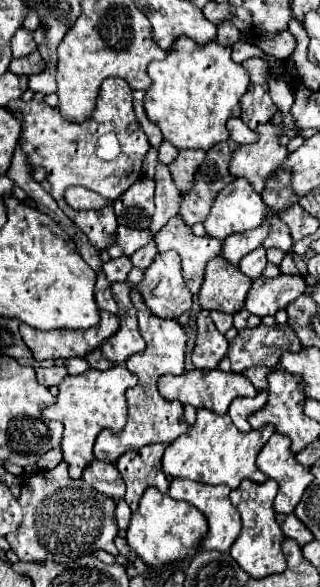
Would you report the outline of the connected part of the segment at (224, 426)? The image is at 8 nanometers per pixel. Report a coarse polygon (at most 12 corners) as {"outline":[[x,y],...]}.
{"outline":[[198,409],[170,443],[172,477],[238,489],[264,483],[256,457],[274,425],[242,433]]}

